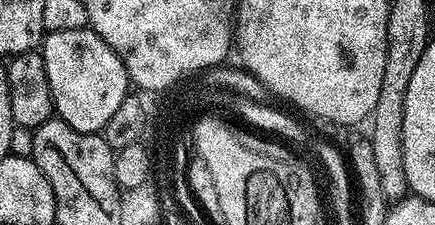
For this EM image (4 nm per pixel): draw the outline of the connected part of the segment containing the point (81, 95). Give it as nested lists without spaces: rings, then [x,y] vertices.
[[[90,27],[50,32],[42,39],[39,51],[43,66],[47,66],[54,113],[75,130],[100,133],[119,102],[131,92],[121,57]]]

